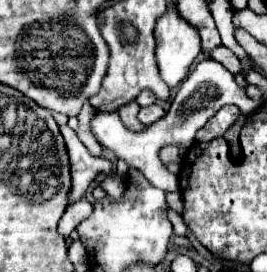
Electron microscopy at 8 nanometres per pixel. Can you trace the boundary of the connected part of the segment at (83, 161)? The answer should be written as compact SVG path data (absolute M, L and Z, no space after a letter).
M61 125L61 135L65 139L69 159L71 159L71 177L73 177L73 187L71 187L71 197L69 203L75 203L77 199L85 197L89 185L95 181L95 177L101 173L111 173L113 165L103 159L103 157L93 157L87 147L79 141L77 133L69 125Z

